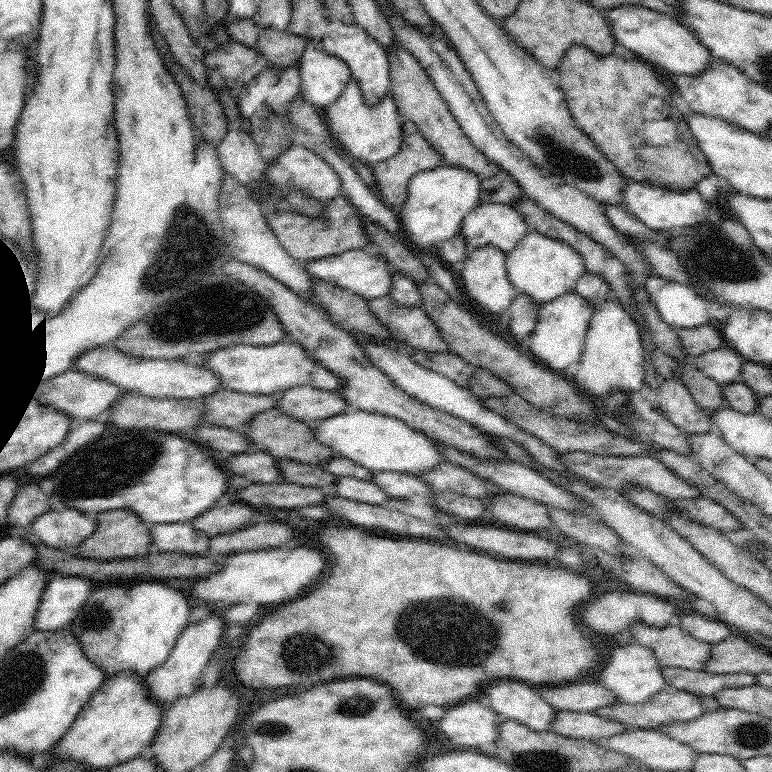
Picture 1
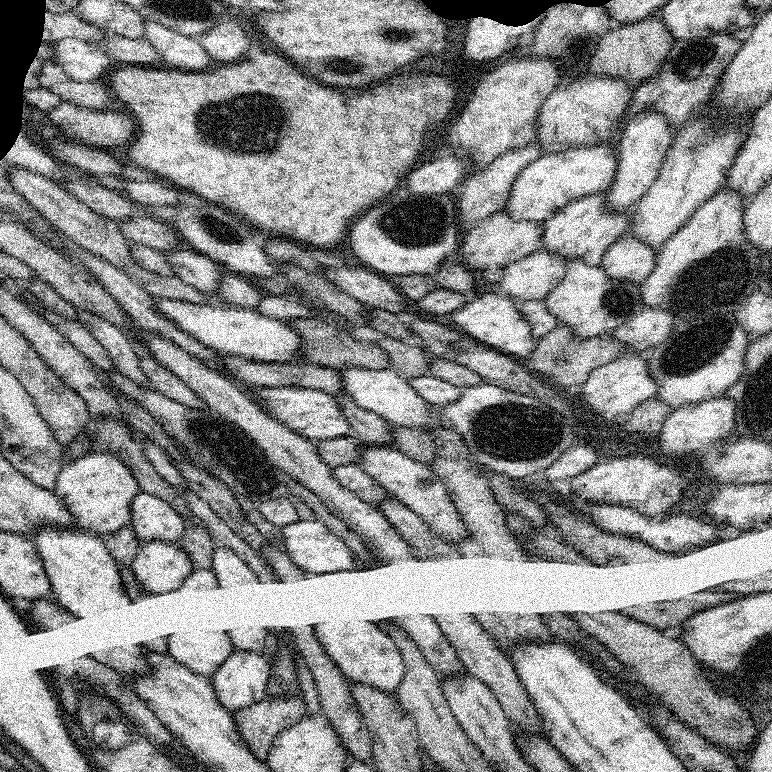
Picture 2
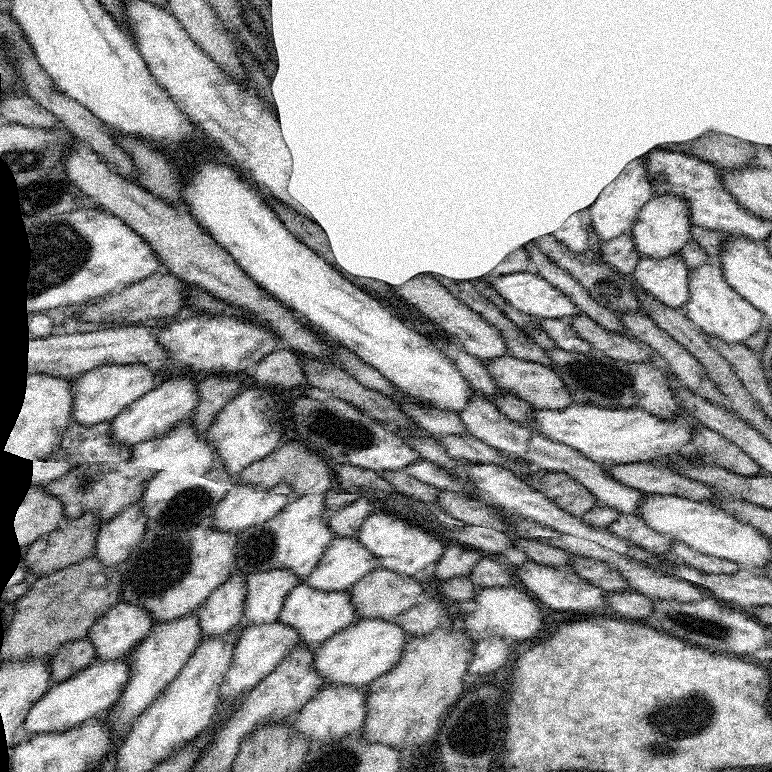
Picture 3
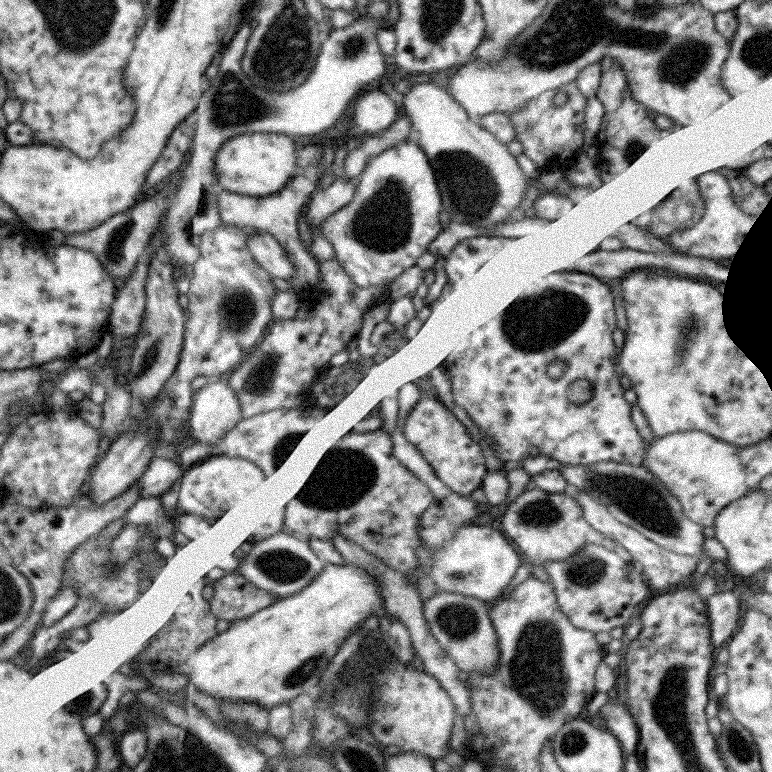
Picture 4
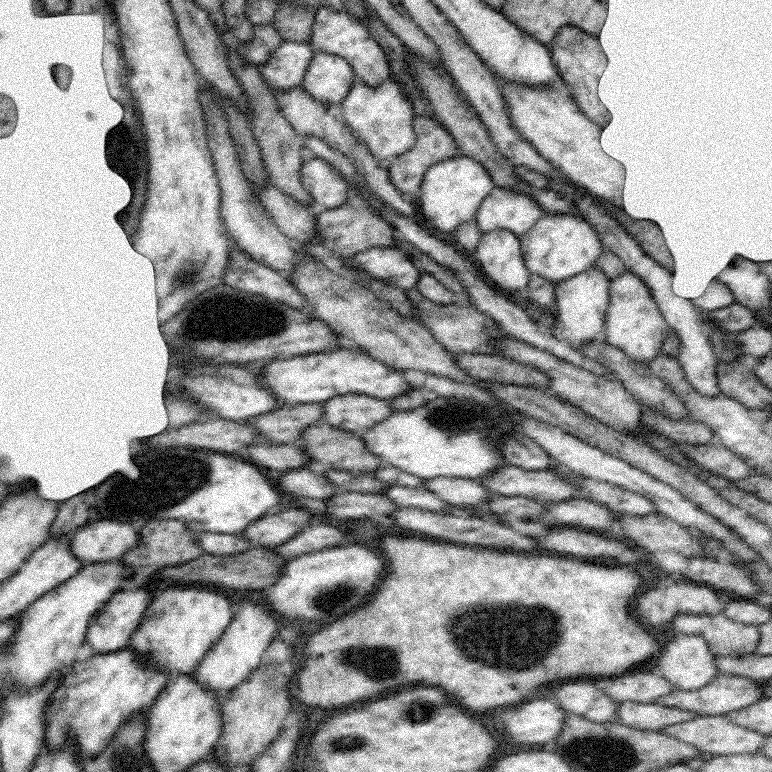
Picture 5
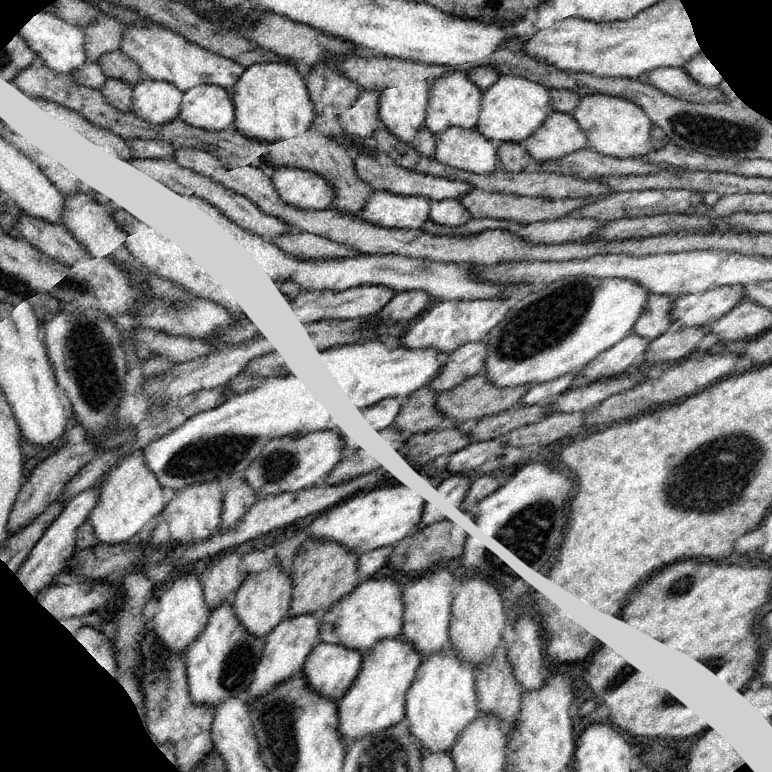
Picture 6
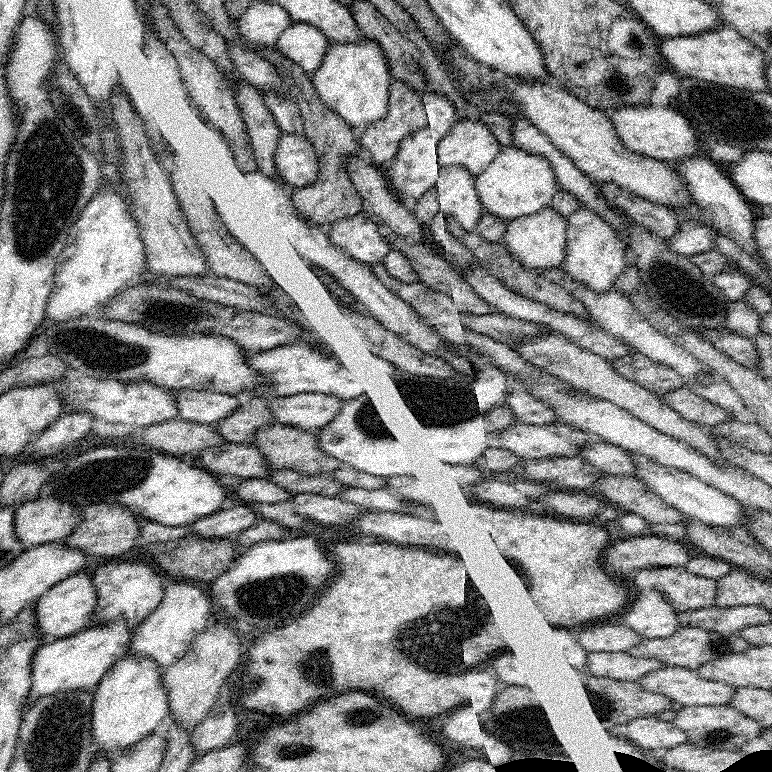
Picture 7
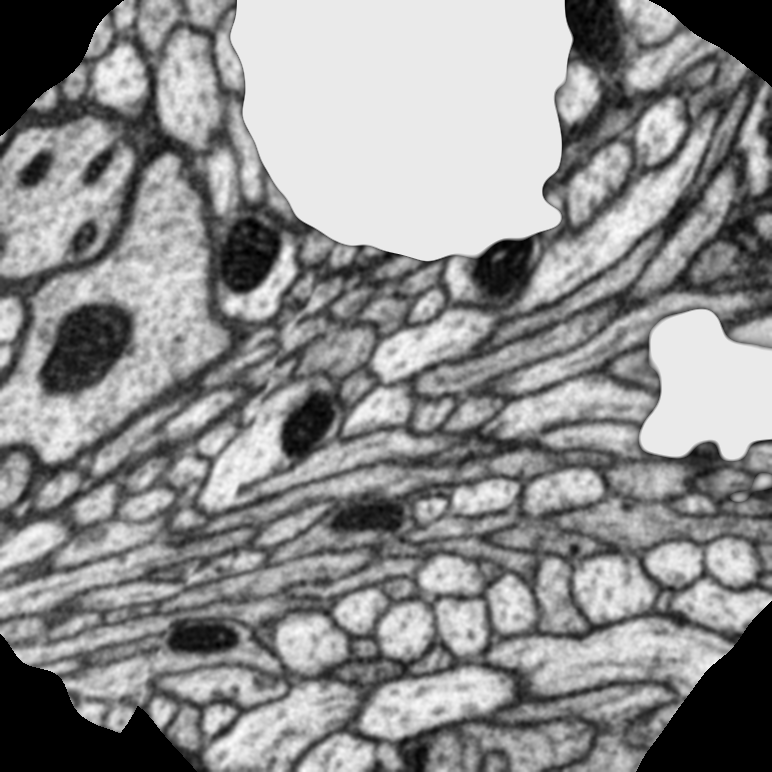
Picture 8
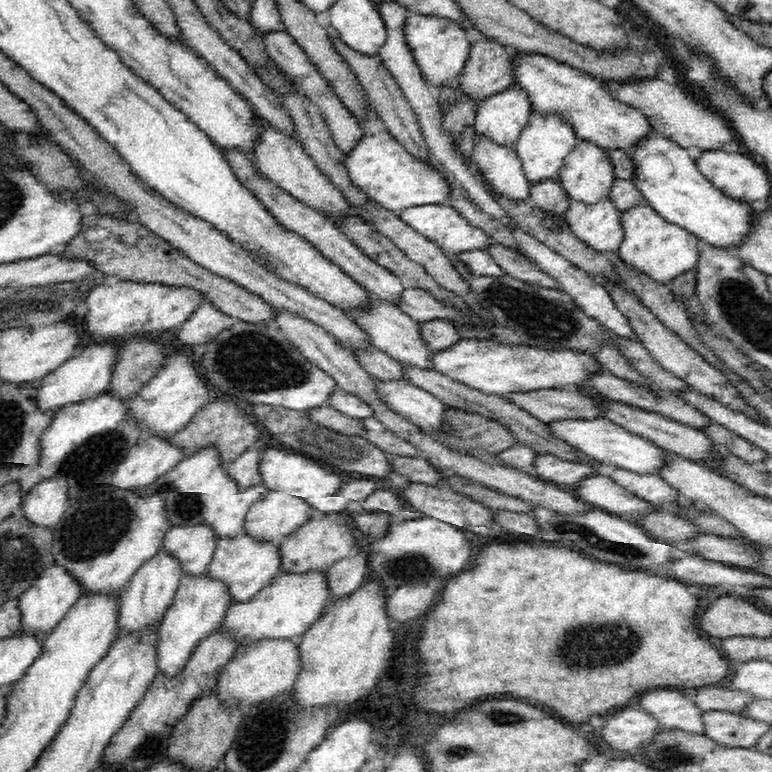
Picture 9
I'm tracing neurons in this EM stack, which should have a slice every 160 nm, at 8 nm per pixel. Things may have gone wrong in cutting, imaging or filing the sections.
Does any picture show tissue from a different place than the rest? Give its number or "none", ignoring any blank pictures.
4

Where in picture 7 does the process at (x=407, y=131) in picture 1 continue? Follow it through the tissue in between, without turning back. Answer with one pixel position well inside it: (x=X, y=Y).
(x=407, y=113)

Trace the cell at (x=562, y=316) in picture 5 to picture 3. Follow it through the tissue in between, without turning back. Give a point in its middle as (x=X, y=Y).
(x=666, y=280)

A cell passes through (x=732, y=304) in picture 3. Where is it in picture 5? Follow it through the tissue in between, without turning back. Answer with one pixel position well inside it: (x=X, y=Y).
(x=635, y=324)

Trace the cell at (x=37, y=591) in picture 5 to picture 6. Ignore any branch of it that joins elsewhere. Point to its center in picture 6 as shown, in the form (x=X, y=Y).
(x=219, y=663)

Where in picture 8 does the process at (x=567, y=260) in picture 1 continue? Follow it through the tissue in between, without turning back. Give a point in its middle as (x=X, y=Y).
(x=406, y=630)

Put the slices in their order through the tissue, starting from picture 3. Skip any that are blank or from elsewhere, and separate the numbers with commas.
3, 9, 2, 8, 6, 7, 5, 1

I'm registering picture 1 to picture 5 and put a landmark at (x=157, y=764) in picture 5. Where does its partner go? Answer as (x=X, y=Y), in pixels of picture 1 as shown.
(x=116, y=739)

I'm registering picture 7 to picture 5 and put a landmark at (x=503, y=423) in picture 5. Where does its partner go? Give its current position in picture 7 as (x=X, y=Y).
(x=452, y=412)

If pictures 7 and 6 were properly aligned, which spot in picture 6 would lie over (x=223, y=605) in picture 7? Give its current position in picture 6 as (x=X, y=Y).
(x=463, y=597)

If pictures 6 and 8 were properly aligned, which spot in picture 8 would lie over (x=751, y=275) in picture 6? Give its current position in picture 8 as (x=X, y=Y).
(x=121, y=527)

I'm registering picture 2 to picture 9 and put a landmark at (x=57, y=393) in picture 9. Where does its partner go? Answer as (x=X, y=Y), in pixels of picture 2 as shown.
(x=700, y=430)

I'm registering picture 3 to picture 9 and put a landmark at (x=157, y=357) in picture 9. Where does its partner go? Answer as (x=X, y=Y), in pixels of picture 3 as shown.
(x=210, y=416)

